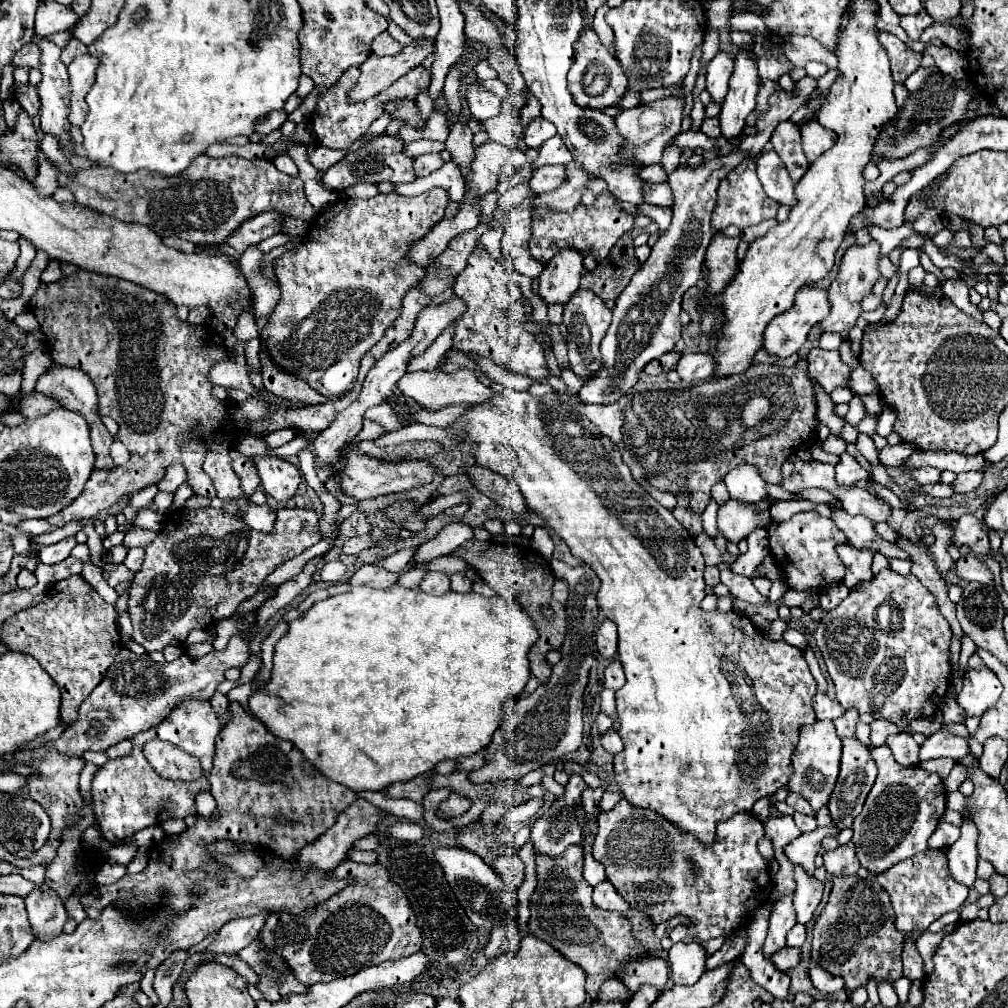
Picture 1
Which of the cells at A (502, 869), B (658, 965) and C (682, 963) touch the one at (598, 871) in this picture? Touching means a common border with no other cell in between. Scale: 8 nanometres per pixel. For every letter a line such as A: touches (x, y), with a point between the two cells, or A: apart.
A: apart
B: touches (582, 869)
C: apart

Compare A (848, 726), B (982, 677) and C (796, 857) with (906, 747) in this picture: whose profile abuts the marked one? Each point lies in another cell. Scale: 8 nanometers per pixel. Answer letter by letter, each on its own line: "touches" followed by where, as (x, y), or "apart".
A: apart
B: apart
C: apart

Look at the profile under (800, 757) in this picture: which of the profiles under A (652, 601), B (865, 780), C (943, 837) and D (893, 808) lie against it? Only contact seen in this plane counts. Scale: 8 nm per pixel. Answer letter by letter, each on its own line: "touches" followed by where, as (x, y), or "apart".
A: touches (794, 749)
B: touches (839, 771)
C: apart
D: apart

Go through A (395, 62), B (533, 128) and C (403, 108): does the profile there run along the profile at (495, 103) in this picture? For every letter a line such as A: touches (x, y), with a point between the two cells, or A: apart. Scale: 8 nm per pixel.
A: apart
B: apart
C: apart

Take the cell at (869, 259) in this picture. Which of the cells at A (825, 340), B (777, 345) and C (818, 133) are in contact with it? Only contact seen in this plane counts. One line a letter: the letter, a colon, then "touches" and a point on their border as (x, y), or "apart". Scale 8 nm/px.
A: touches (832, 331)
B: touches (830, 309)
C: apart

